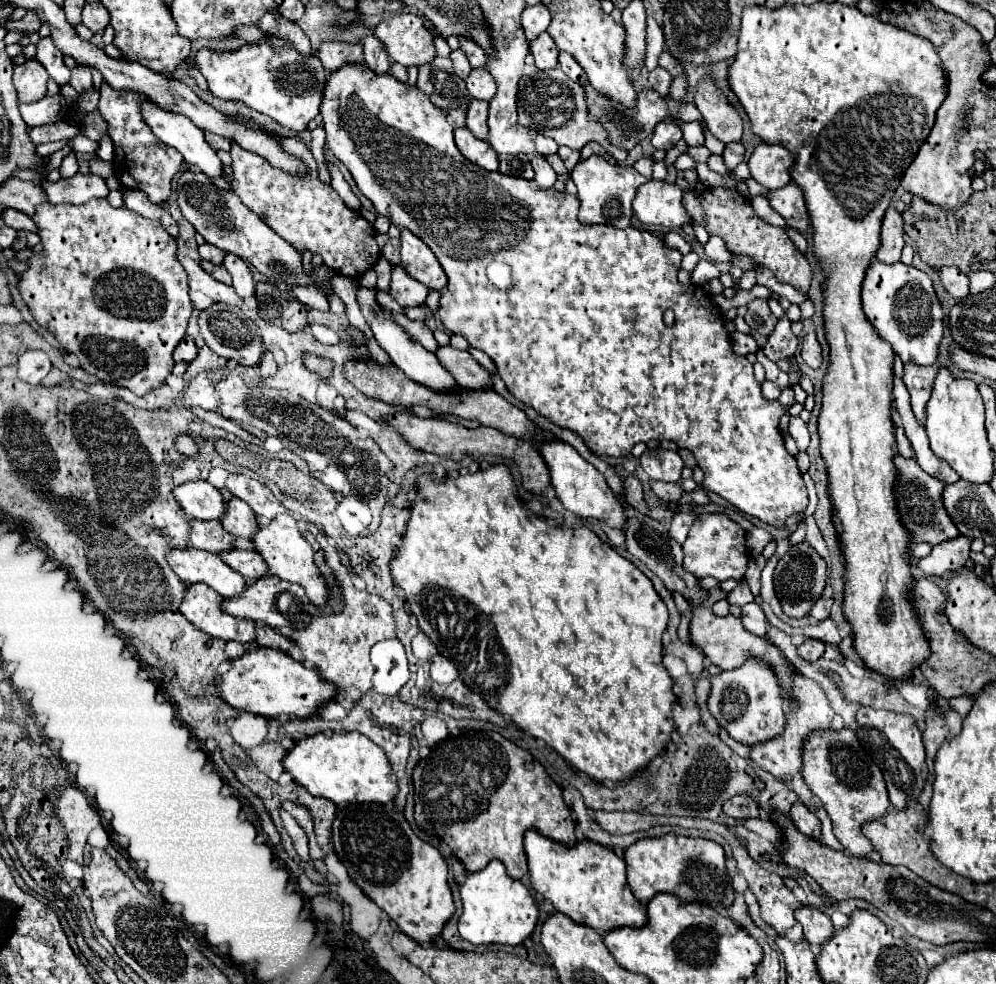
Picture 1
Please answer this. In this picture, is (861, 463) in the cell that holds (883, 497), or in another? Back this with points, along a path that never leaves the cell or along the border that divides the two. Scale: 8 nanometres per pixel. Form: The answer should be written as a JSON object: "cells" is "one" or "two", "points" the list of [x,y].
{"cells":"one","points":[[867,482]]}

